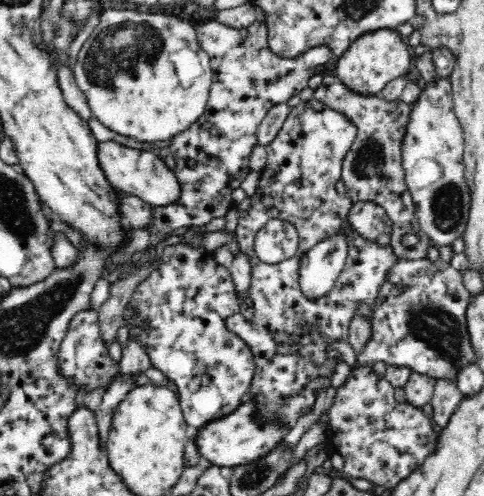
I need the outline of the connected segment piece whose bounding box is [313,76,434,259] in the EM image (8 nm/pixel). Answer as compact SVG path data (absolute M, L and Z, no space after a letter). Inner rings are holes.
M324 76L323 82L314 89L314 97L330 108L344 114L356 127L358 137L355 145L344 157L342 164L342 180L349 199L356 202L372 202L380 205L392 219L393 253L398 258L415 259L428 256L428 248L433 242L422 232L416 217L410 189L406 184L404 167L402 166L402 146L408 133L408 124L412 114L412 105L397 101L389 101L376 95L365 97L348 89L337 77ZM404 234L414 234L418 242L414 246L404 244Z

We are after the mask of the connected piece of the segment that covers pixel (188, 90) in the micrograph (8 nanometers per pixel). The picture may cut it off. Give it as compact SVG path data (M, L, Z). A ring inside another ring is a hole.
M125 6L119 10L107 9L101 12L100 24L86 38L84 46L80 48L80 52L76 56L76 64L71 67L71 72L76 86L86 97L94 118L106 126L108 130L128 138L134 138L135 141L140 143L170 141L172 138L179 137L180 134L189 130L188 128L199 120L207 108L213 76L210 55L204 52L198 43L196 26L192 26L190 22L177 18L173 14L151 14L144 8Z

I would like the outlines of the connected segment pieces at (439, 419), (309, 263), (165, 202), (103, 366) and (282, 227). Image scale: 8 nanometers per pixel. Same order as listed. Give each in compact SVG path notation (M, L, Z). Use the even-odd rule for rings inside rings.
M436 381L434 384L434 394L429 402L432 404L431 419L437 430L448 426L452 414L459 409L465 396L459 391L456 382Z
M346 217L340 225L340 232L338 234L318 241L299 258L298 281L300 289L306 295L306 298L319 301L320 303L328 301L332 297L339 276L347 264L348 250L351 246L349 239L354 233L355 228L350 223L350 219Z
M111 141L99 144L98 158L104 174L118 190L137 196L154 206L170 206L174 202L180 202L180 179L156 154Z
M90 308L78 312L60 341L57 352L57 374L69 380L76 390L82 388L86 394L108 388L114 382L114 378L118 378L121 373L120 365L110 356L109 345L102 337L97 310Z
M269 220L256 234L254 250L262 262L278 264L296 256L297 228L288 221Z

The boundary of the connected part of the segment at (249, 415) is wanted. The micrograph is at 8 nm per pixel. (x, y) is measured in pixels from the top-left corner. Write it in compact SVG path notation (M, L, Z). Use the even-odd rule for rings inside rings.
M248 401L242 403L232 414L220 418L198 429L198 447L200 455L212 462L214 465L236 467L239 465L248 465L258 458L268 456L272 450L279 446L284 438L284 421L282 417L269 419L266 415L260 413L259 403Z

